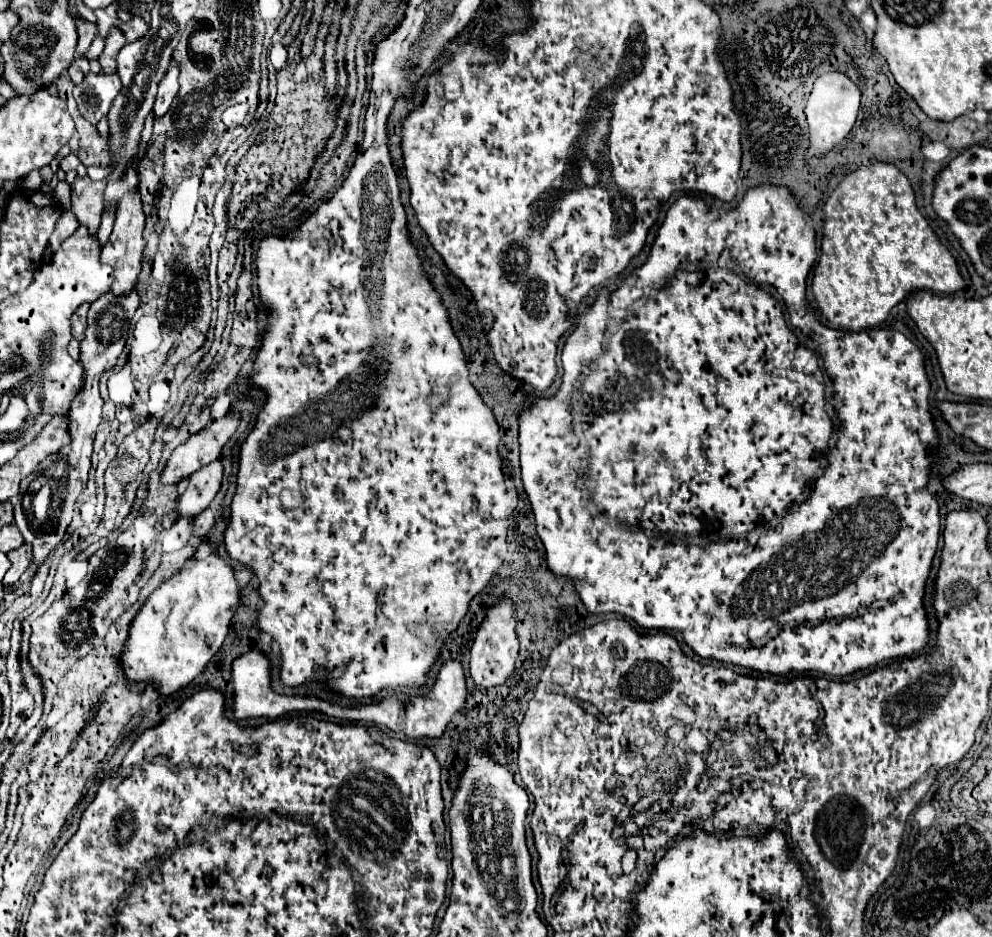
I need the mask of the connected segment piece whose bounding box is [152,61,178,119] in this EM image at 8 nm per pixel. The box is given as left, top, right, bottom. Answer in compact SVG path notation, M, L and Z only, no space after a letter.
M170 61L170 67L168 67L168 73L166 77L160 81L160 87L158 87L158 95L156 95L156 103L154 103L154 117L162 117L166 115L166 111L170 109L170 103L174 101L178 93L178 65L176 61Z

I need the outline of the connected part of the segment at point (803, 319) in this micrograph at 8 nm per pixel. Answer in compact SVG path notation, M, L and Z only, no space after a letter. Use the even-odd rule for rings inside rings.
M760 185L760 187L754 187L754 189L748 189L748 191L746 191L746 195L744 195L744 199L742 199L742 201L740 201L740 205L736 205L736 207L734 207L734 209L722 209L722 203L718 203L718 205L720 205L720 207L718 207L718 209L714 209L714 211L710 211L710 207L708 207L708 205L706 205L706 203L704 203L704 201L700 201L700 199L692 199L692 197L678 197L678 199L676 199L676 201L674 201L674 205L672 205L672 207L670 207L670 209L668 209L668 215L666 215L666 219L664 219L664 223L662 223L662 227L660 227L660 231L658 231L658 235L656 235L656 241L654 241L654 245L652 245L652 251L650 251L650 257L648 257L648 261L646 261L646 263L644 263L644 265L642 265L642 267L639 267L639 268L637 268L637 269L636 269L636 270L635 270L635 271L634 271L634 273L636 273L636 277L638 277L638 283L640 283L640 285L642 285L642 287L644 287L644 289L662 289L662 287L666 287L666 285L668 285L668 281L670 281L670 279L672 279L672 275L674 275L674 269L680 269L680 267L684 267L684 265L690 265L690 263L696 263L696 261L702 261L702 263L716 263L716 261L718 261L718 259L720 259L720 255L722 255L722 253L724 253L724 251L730 251L730 253L728 253L728 255L730 255L730 257L732 257L732 259L734 259L734 261L736 261L736 265L734 265L734 267L732 267L732 269L734 269L734 271L738 271L738 269L740 269L740 273L742 273L742 275L744 275L744 277L752 277L752 283L746 283L746 281L742 281L742 279L740 279L740 277L736 277L736 275L732 275L732 273L728 273L728 271L724 271L724 269L718 269L718 271L712 271L712 269L708 269L708 271L694 271L694 273L686 273L686 271L678 271L678 273L676 273L676 277L674 277L674 279L672 279L672 283L670 283L670 287L666 287L666 289L662 289L662 291L660 291L660 293L658 293L658 295L656 295L656 299L648 299L648 301L646 301L646 305L644 305L644 307L642 307L642 309L638 309L638 311L636 311L636 313L632 313L632 315L628 315L628 317L626 317L626 321L622 321L622 323L620 323L620 327L618 327L618 331L616 331L616 335L610 335L610 333L608 333L608 311L606 311L606 309L596 309L596 311L594 311L594 309L592 309L592 311L588 311L588 313L586 313L586 315L584 315L584 327L578 327L578 329L576 329L576 333L574 333L574 335L570 335L570 336L569 336L569 337L568 337L568 338L567 338L567 339L566 339L566 342L565 342L565 345L564 345L564 348L563 348L563 350L562 350L562 354L561 354L561 361L562 361L562 366L563 366L563 369L564 369L564 370L565 370L565 371L564 371L564 375L563 375L563 377L562 377L562 387L560 387L560 391L558 391L558 393L556 393L556 395L554 395L554 397L550 397L550 399L536 399L536 401L534 401L534 405L532 405L532 407L528 407L528 409L524 409L524 413L522 413L522 415L520 415L520 465L522 465L522 483L524 483L524 489L526 489L526 493L528 493L528 499L530 499L530 503L532 503L532 513L534 513L534 519L536 519L536 529L538 529L538 535L540 535L540 539L542 539L542 543L544 543L544 549L546 549L546 561L548 561L548 567L550 567L550 569L552 569L552 573L554 573L554 575L566 575L566 577L570 577L570 579L572 579L572 581L574 581L574 585L575 585L575 589L576 589L576 591L578 591L578 595L580 595L580 599L582 599L582 601L584 601L584 605L586 605L586 609L588 609L588 611L592 611L592 613L620 613L620 615L624 615L624 617L630 617L630 619L634 619L634 621L636 621L636 623L638 623L638 625L640 625L640 627L644 627L644 629L666 629L666 631L682 631L682 635L684 635L684 641L686 641L686 643L688 643L688 645L690 645L690 647L692 647L692 649L694 649L694 651L696 651L696 653L698 653L698 655L700 655L700 657L702 657L702 659L708 659L708 657L710 657L710 659L718 659L718 661L726 661L726 663L732 663L732 665L742 665L742 667L746 667L746 669L752 669L752 671L758 671L758 673L770 673L770 675L788 675L788 673L792 673L792 671L818 671L818 673L822 673L822 675L828 675L828 677L844 677L844 675L850 675L850 673L854 673L854 671L862 671L862 669L870 669L870 667L874 667L874 665L876 665L876 663L880 663L880 661L886 661L886 659L894 659L894 657L910 657L910 655L914 655L914 653L918 653L918 651L920 651L920 649L922 649L922 647L924 647L924 645L926 645L926 643L928 643L928 619L926 619L926 611L924 611L924 605L922 605L922 597L924 597L924 583L926 583L926 579L928 579L928 573L930 573L930 567L932 567L932 559L934 559L934 553L936 553L936 547L938 547L938 531L940 531L940 515L938 515L938 503L936 503L936 499L934 499L934 497L932 497L932 495L930 495L930 493L928 493L928 491L926 491L926 483L928 483L928 473L930 473L930 463L932 463L932 447L934 447L934 443L936 443L936 445L938 445L938 435L936 435L936 429L934 429L934 423L932 423L932 417L930 417L930 407L928 407L928 395L930 395L930 383L928 383L928 377L926 377L926 373L924 373L924 355L922 355L922 351L920 351L920 349L918 349L918 347L916 347L916 345L914 345L914 343L912 343L912 341L910 341L910 339L906 339L906 337L904 337L904 335L902 335L902 333L898 333L898 331L892 331L892 329L886 329L886 327L874 327L874 329L868 329L868 331L862 331L862 333L850 333L850 331L836 331L836 329L830 329L830 327L826 327L826 325L822 325L822 323L820 323L820 321L816 321L816 319L814 319L814 311L812 311L812 309L808 309L808 305L806 305L806 301L804 301L804 299L806 299L806 277L808 277L808 273L810 273L810 269L812 269L812 263L814 263L814 261L816 261L816 241L814 241L814 227L812 227L812 219L810 219L810 217L808 217L808 215L806 215L806 213L804 213L804 211L802 211L802 209L800 209L800 207L798 207L798 205L796 205L796 203L794 203L794 197L792 197L792 195L790 195L790 191L788 191L788 189L782 189L782 187L776 187L776 185ZM764 285L768 285L768 287L774 287L774 289L776 289L776 293L778 293L778 295L780 295L780 297L782 297L782 301L784 301L784 307L786 307L786 321L788 321L788 325L792 325L792 327L794 327L794 329L800 329L800 331L802 331L802 335L804 335L804 337L806 337L806 339L810 339L810 341L812 341L812 343L814 343L814 345L816 345L816 347L818 347L818 351L820 351L820 353L824 353L824 369L826 369L826 373L828 373L828 377L830 377L830 381L832 381L832 387L834 387L834 395L832 395L832 405L834 405L834 409L836 409L836 421L834 421L834 429L832 429L832 421L830 421L830 419L828 419L828 415L826 415L826 395L824 395L824 379L822 379L822 371L820 371L820 367L818 367L818 355L816 355L816 353L814 353L814 351L810 351L810 349L806 349L806 347L804 347L804 345L800 345L800 341L798 341L798 337L796 337L796 335L794 335L794 331L792 331L792 329L790 329L790 327L788 327L788 325L786 325L786 321L784 321L784 309L782 309L782 305L778 305L778 301L776 301L776 299L774 299L774 297L772 297L772 295L770 295L770 293L766 293L766 291L764 291L764 289L762 289L762 287L764 287ZM832 431L834 431L834 433L836 433L836 435L838 435L838 441L836 441L836 445L834 445L834 447L832 447L832 449L830 449L830 451L828 451L828 455L826 455L826 449L828 449L828 445L826 445L826 443L828 443L828 439L830 439L830 435L832 435ZM824 455L826 455L826 461L828 461L828 465L826 465L826 467L824 467L824 473L822 473L822 475L820 475L820 477L818 477L818 481L814 481L814 485L812 485L812 491L810 491L810 493L808 493L808 497L806 497L806 501L804 501L804 503L800 503L800 505L796 505L796 507L790 507L790 503L794 503L794 499L796 499L796 497L798 497L798 495L800 495L800 493L802 493L802 489L804 489L804 479L814 479L814 471L818 471L818 467L820 467L820 459L822 459L822 457L824 457ZM868 498L870 498L870 499L871 499L871 498L874 498L874 501L876 501L876 498L878 498L878 505L876 505L876 503L872 503L872 505L868 505L868 515L860 515L860 503L868 503ZM880 498L885 498L885 499L886 499L886 507L884 507L884 505L880 505ZM784 515L786 515L786 521L780 521L780 527L776 527L776 529L764 529L764 531L762 531L762 543L756 543L756 545L754 545L754 549L752 549L752 547L750 547L750 545L748 545L748 539L746 539L746 533L750 533L750 531L754 531L754 529L756 529L756 527L758 527L758 525L760 525L760 523L770 523L770 521L776 521L776 519L780 519L780 517L784 517Z

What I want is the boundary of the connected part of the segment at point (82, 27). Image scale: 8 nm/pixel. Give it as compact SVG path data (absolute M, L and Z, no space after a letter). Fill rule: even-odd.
M76 19L76 23L78 23L78 31L80 31L80 39L78 39L76 51L78 51L80 57L84 57L86 51L88 51L88 47L90 47L90 43L92 43L92 39L94 39L96 25L90 23L90 21L82 21L82 19Z

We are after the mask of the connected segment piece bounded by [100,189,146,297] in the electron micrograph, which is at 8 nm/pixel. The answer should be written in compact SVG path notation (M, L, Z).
M138 189L126 193L120 203L118 203L118 211L116 211L116 221L114 221L114 229L110 233L108 243L102 249L102 263L110 265L114 269L114 285L110 287L110 293L114 293L116 297L122 297L124 293L130 293L136 287L136 279L140 275L140 263L142 263L142 251L144 251L144 213L142 213L142 201L140 201L140 193Z

